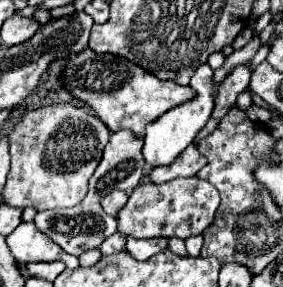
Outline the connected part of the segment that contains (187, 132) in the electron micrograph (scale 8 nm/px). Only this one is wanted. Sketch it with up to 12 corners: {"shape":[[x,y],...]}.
{"shape":[[213,69],[191,77],[195,97],[147,125],[143,157],[169,165],[213,109]]}

